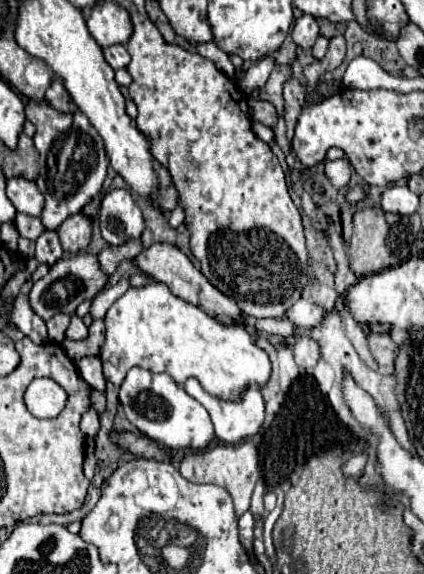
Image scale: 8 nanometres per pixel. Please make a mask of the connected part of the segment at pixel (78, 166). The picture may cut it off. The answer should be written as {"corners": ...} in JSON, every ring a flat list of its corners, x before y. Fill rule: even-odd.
{"corners":[[42,99,30,101,26,105,26,119,36,127,34,145,40,153,40,175,36,179,36,185,46,197,40,219,46,229,54,231,62,225,64,219,80,213,82,207,100,193,110,163,104,153,102,137,90,125,84,113,56,111,46,99]]}

